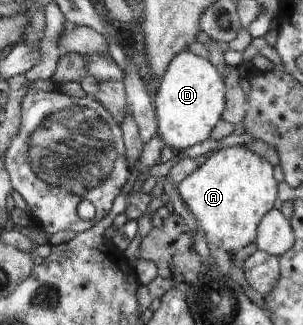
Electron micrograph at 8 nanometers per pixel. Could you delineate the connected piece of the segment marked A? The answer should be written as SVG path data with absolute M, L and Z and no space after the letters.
M245 145L227 146L207 155L199 168L178 184L177 194L201 226L207 246L223 249L233 257L242 248L256 242L260 222L273 208L273 200L277 196L277 182L273 178L273 166L267 159L253 154Z

